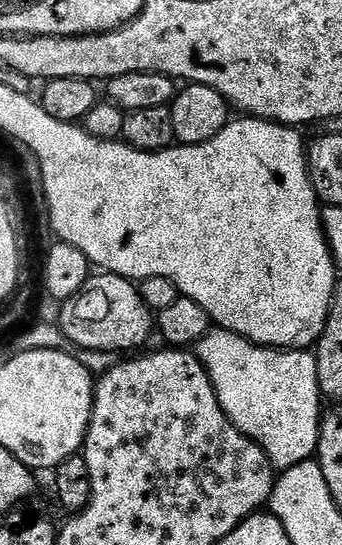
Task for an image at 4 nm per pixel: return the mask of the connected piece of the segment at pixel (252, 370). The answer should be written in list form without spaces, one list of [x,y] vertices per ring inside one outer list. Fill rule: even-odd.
[[[219,327],[209,329],[208,334],[194,346],[194,352],[196,358],[204,364],[210,383],[218,395],[218,403],[222,411],[226,411],[230,423],[234,423],[234,427],[242,431],[242,435],[258,443],[258,447],[266,451],[277,470],[283,471],[303,461],[313,460],[320,442],[322,420],[322,394],[315,352],[303,349],[270,349]]]

